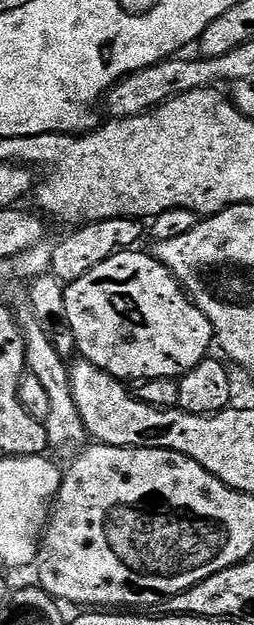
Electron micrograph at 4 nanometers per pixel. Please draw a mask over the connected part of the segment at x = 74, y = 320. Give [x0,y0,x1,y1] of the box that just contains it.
[65,251,215,383]

